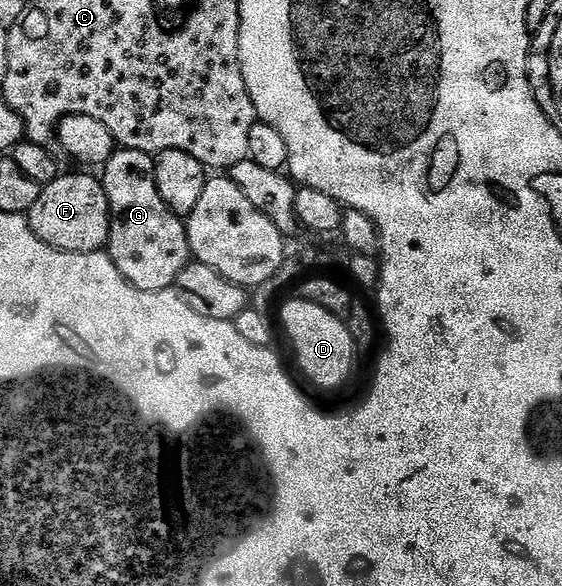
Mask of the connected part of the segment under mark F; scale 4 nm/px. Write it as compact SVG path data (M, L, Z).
M67 173L60 174L58 179L54 179L49 185L42 187L43 192L41 197L37 197L37 201L33 204L33 209L27 212L27 224L33 229L33 233L41 241L45 241L45 245L56 247L58 251L68 251L69 253L93 253L94 251L102 251L106 248L109 241L109 225L111 224L111 214L109 213L109 201L105 197L105 189L103 188L102 178L93 176L91 173L83 173L87 175L67 175Z

